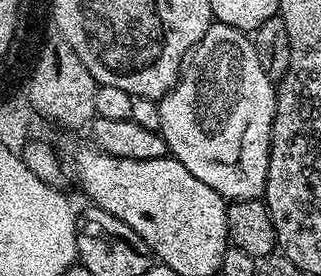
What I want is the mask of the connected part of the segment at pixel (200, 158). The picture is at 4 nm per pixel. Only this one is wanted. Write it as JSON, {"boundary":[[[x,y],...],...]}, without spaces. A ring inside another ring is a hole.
{"boundary":[[[214,21],[193,48],[177,84],[159,101],[159,134],[169,146],[169,155],[178,159],[191,177],[199,177],[203,185],[211,185],[222,199],[261,199],[269,176],[276,112],[277,89],[274,80],[263,73],[263,65],[259,65],[252,38],[231,25]]]}

